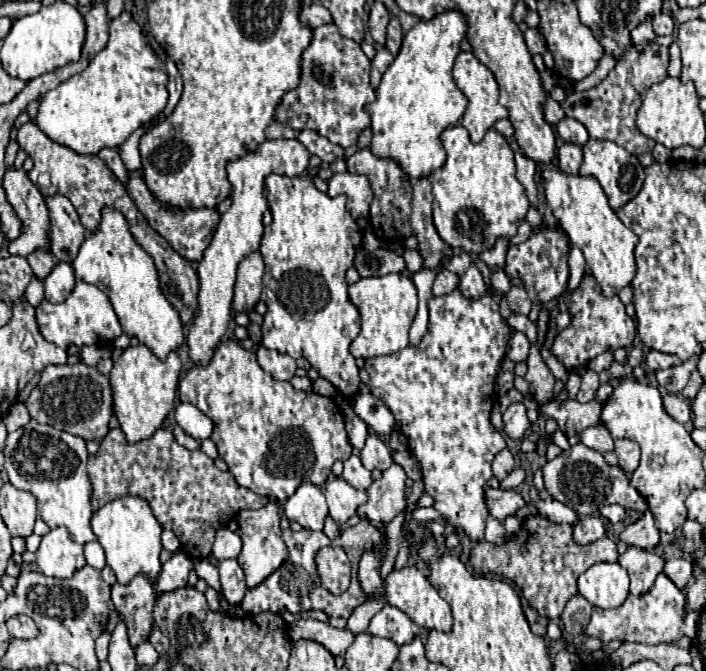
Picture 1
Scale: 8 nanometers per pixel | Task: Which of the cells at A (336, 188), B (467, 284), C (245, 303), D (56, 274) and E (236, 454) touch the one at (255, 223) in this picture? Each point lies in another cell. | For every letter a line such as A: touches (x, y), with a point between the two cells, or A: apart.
A: apart
B: apart
C: touches (236, 274)
D: apart
E: touches (211, 357)

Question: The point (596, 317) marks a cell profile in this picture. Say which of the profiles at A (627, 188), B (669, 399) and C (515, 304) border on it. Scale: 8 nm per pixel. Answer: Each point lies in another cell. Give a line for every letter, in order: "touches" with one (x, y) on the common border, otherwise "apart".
A: apart
B: apart
C: apart

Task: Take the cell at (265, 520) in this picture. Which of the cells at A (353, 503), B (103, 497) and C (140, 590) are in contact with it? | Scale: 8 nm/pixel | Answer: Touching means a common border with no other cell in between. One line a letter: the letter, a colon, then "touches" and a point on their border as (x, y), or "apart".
A: apart
B: touches (251, 508)
C: apart

